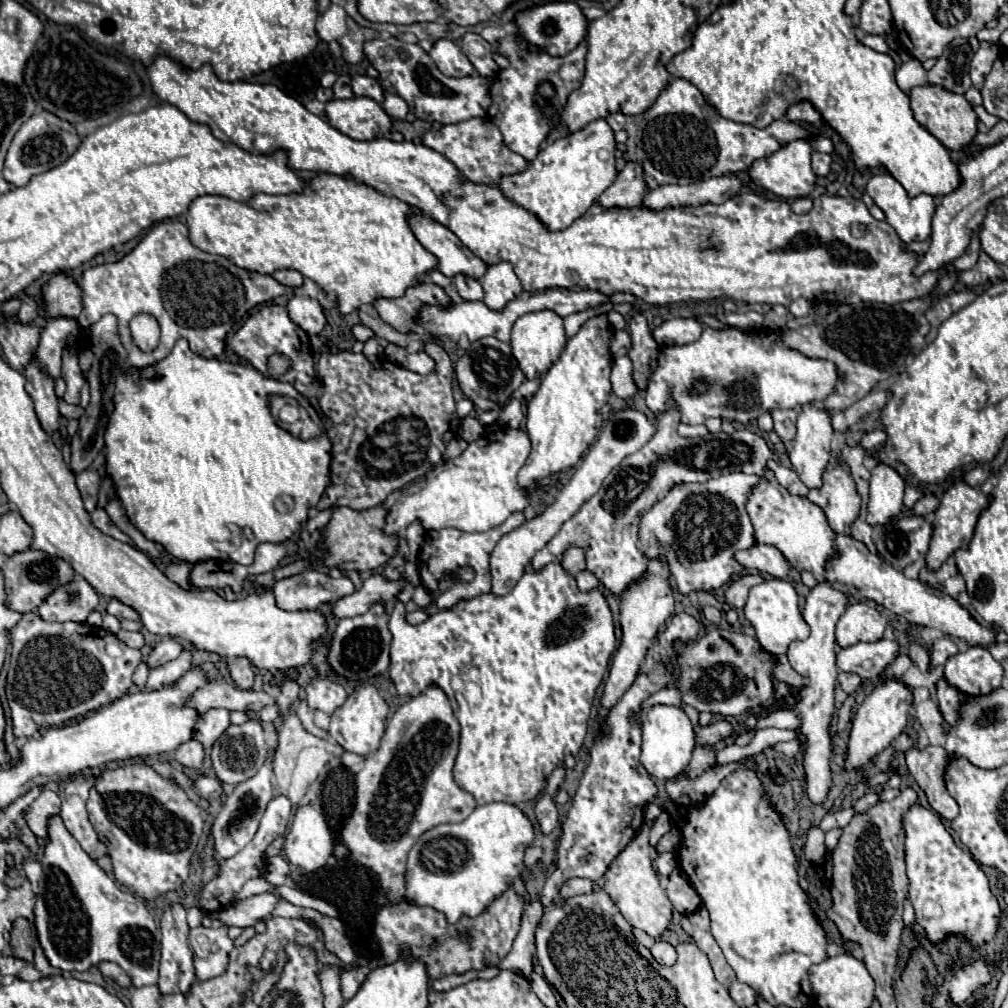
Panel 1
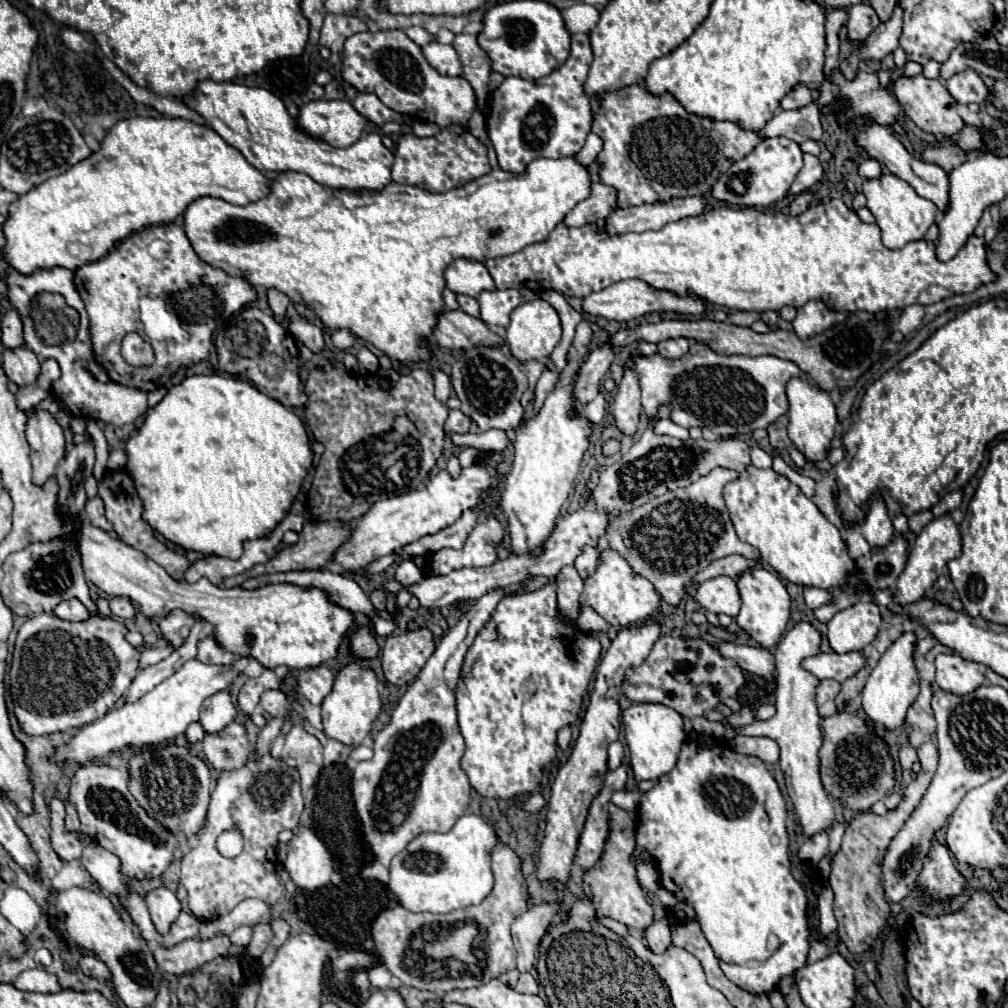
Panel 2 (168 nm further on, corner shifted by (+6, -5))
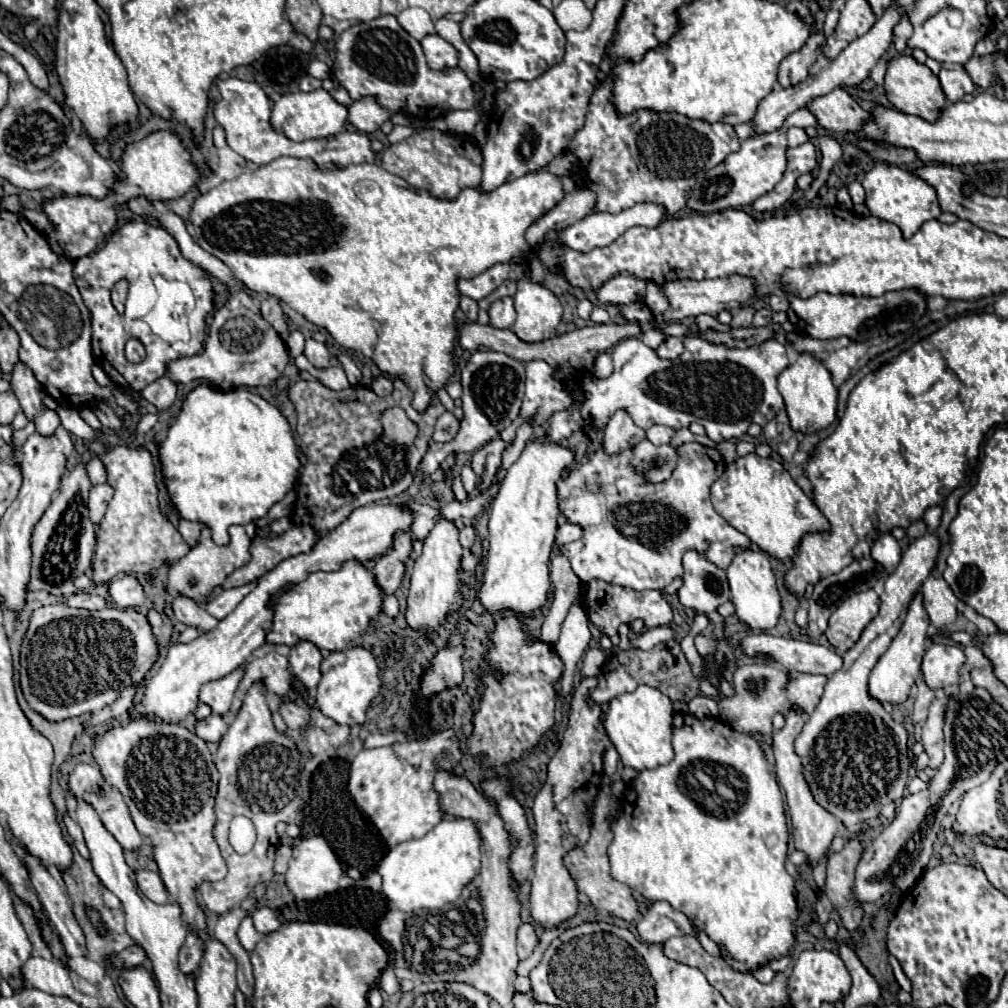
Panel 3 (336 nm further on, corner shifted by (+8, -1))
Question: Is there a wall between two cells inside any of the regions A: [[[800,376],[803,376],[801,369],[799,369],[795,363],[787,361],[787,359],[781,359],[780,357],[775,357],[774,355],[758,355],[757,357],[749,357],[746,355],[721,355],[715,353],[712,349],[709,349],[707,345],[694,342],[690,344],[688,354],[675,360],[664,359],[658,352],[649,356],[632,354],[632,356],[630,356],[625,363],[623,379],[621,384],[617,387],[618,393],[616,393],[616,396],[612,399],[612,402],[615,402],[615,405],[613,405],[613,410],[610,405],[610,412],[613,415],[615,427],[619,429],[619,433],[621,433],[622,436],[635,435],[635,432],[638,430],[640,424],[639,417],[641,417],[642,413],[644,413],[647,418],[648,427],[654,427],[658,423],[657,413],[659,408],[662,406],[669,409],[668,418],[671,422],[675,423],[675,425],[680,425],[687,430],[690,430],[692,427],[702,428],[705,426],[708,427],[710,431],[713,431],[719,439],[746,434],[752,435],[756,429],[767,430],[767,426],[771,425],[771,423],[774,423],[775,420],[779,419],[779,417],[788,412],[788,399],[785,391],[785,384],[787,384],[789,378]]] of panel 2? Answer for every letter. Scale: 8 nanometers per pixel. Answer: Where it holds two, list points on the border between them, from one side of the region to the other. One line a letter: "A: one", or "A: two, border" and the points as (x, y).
A: two, border (625, 367), (631, 368), (636, 373), (640, 389), (640, 405), (643, 412)

